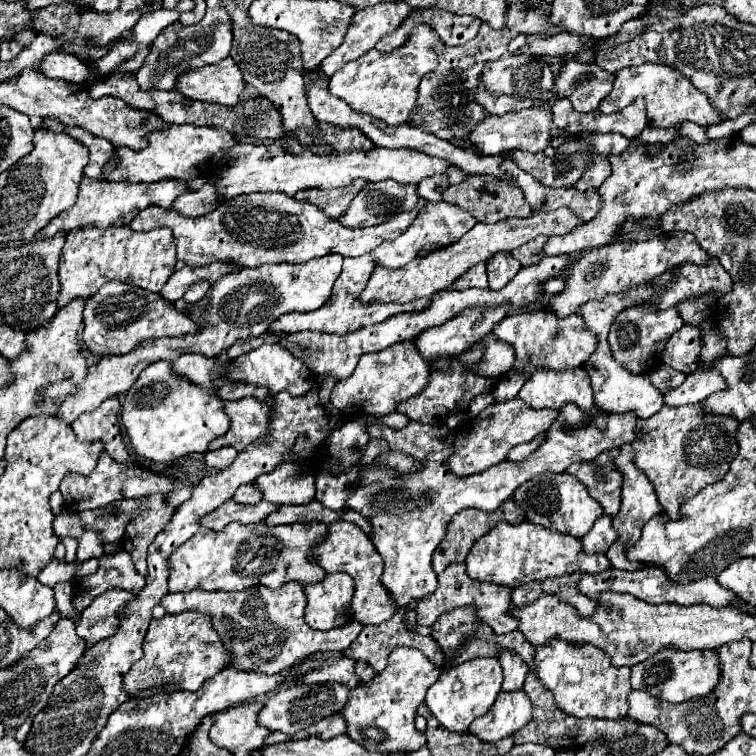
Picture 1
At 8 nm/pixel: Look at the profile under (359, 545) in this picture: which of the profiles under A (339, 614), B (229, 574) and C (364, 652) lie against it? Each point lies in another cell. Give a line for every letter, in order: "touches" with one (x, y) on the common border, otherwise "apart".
A: touches (353, 588)
B: touches (318, 546)
C: touches (382, 622)

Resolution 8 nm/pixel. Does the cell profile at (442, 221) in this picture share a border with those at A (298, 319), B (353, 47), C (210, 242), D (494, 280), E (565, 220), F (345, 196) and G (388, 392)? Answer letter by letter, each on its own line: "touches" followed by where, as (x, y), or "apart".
A: touches (372, 259)
B: apart
C: touches (402, 232)
D: apart
E: touches (397, 268)
F: apart
G: apart

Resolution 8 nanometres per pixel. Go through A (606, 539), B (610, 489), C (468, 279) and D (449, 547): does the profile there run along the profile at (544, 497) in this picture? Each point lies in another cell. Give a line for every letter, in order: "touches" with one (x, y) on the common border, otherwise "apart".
A: touches (592, 526)
B: touches (587, 490)
C: apart
D: touches (515, 502)

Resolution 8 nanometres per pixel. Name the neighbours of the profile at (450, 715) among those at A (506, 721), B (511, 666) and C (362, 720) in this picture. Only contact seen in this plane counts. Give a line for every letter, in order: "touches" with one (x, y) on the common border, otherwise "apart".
A: touches (485, 713)
B: touches (502, 671)
C: touches (432, 683)

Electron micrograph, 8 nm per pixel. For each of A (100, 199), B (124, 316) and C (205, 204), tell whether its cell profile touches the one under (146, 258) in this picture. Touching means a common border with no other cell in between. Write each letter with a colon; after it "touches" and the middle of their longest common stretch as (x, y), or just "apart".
A: touches (97, 227)
B: touches (122, 282)
C: apart

